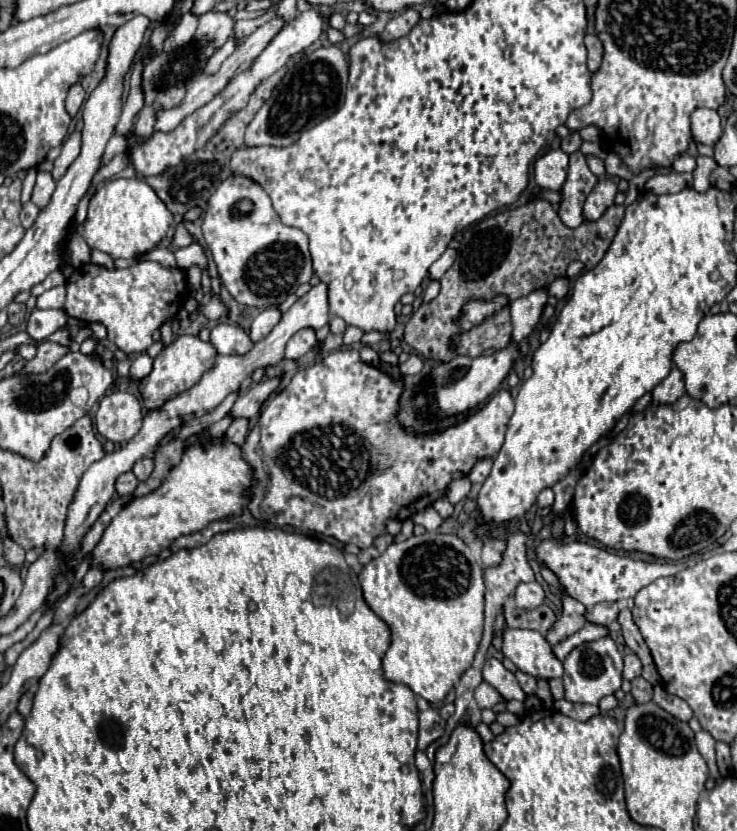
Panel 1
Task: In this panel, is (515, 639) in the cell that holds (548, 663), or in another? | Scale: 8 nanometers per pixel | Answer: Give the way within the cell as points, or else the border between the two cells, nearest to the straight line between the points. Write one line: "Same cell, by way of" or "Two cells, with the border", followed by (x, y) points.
Same cell, by way of (539, 640)

